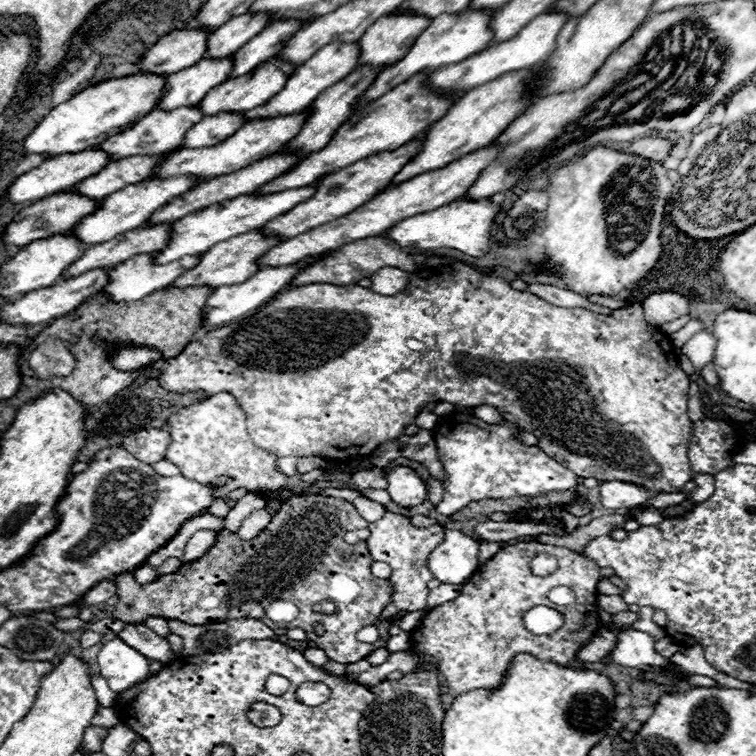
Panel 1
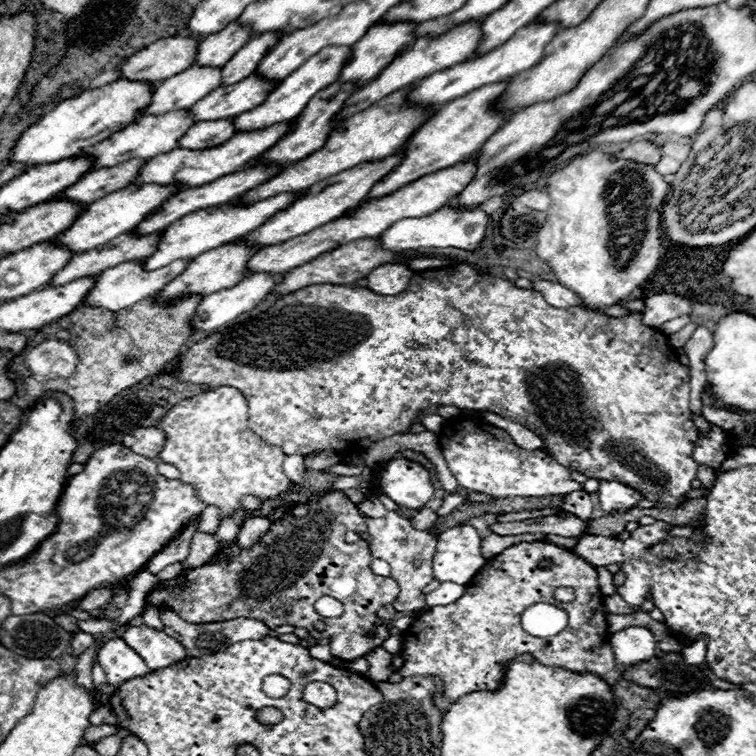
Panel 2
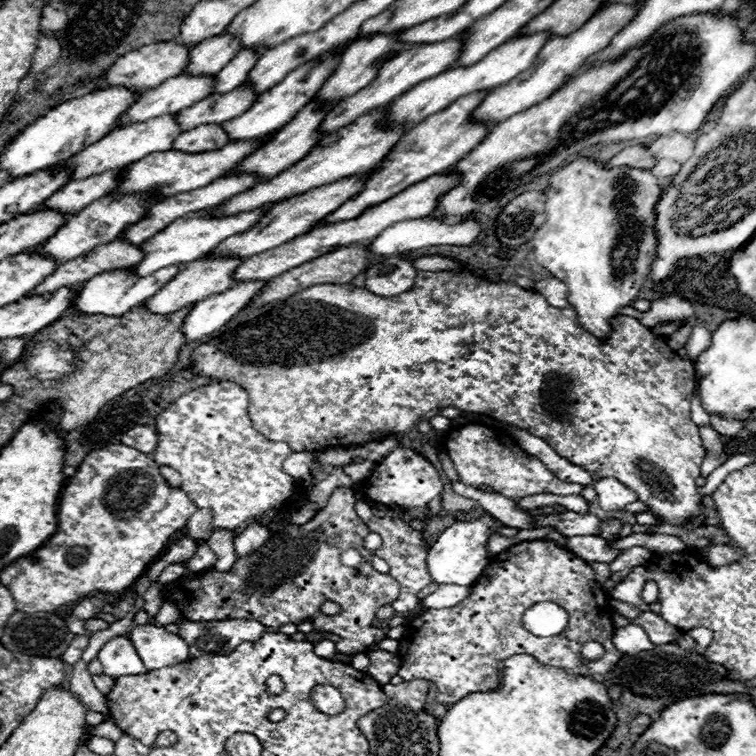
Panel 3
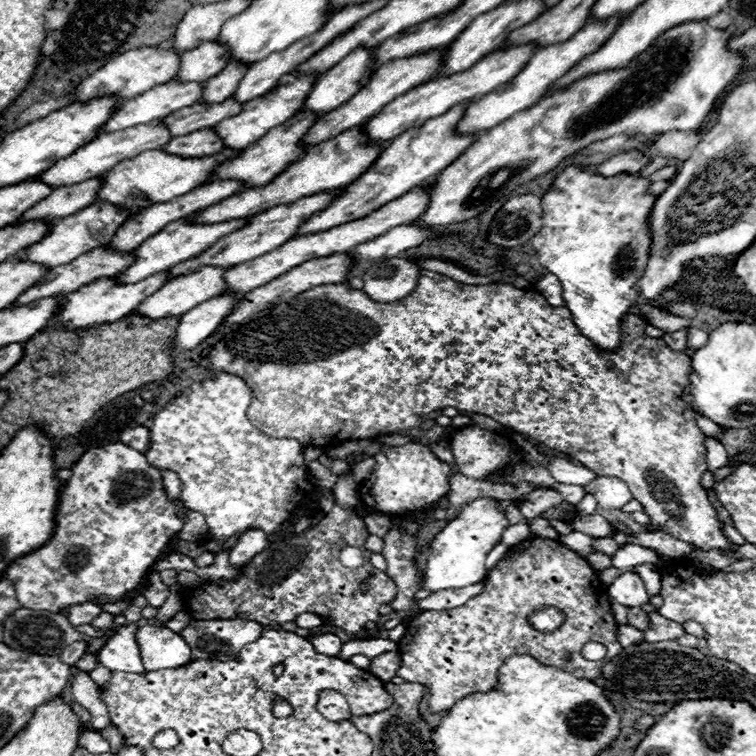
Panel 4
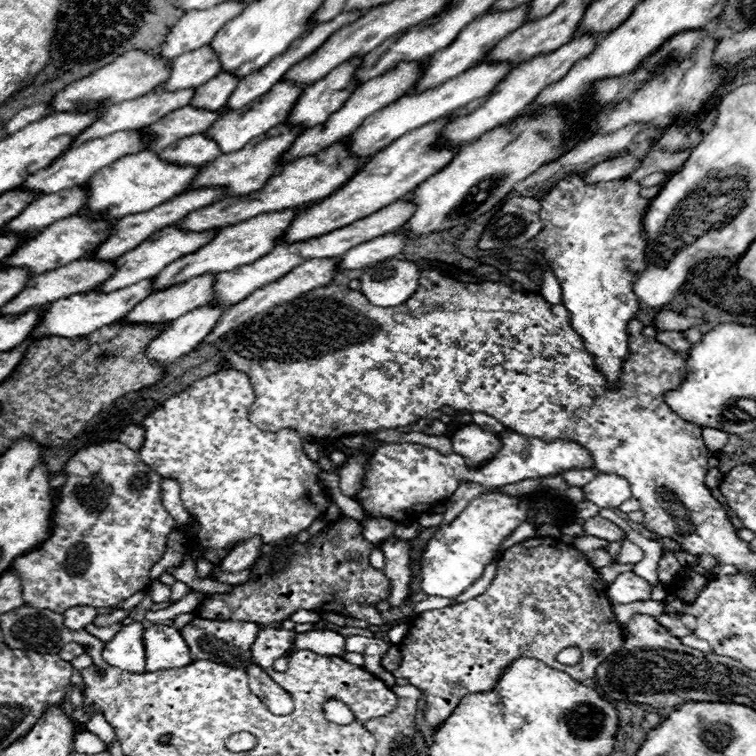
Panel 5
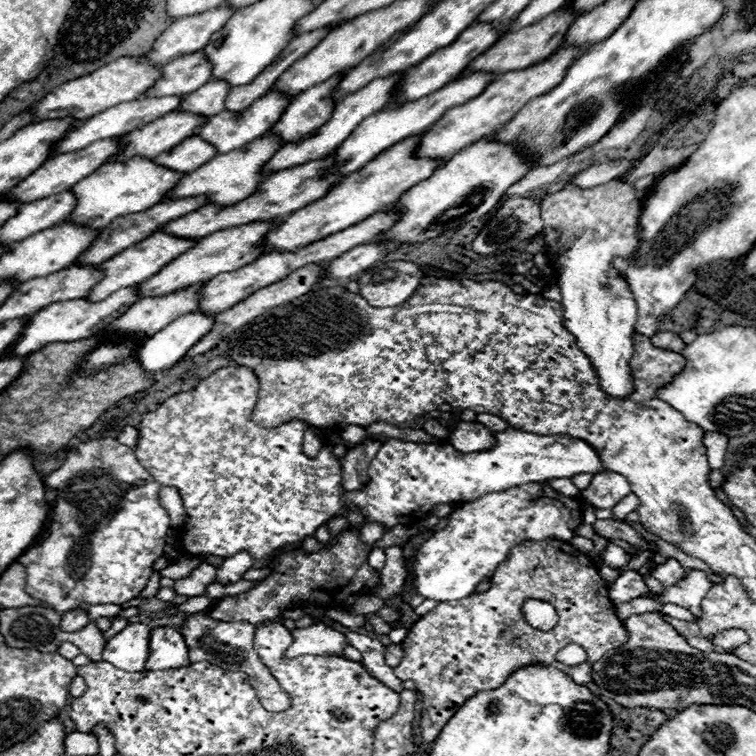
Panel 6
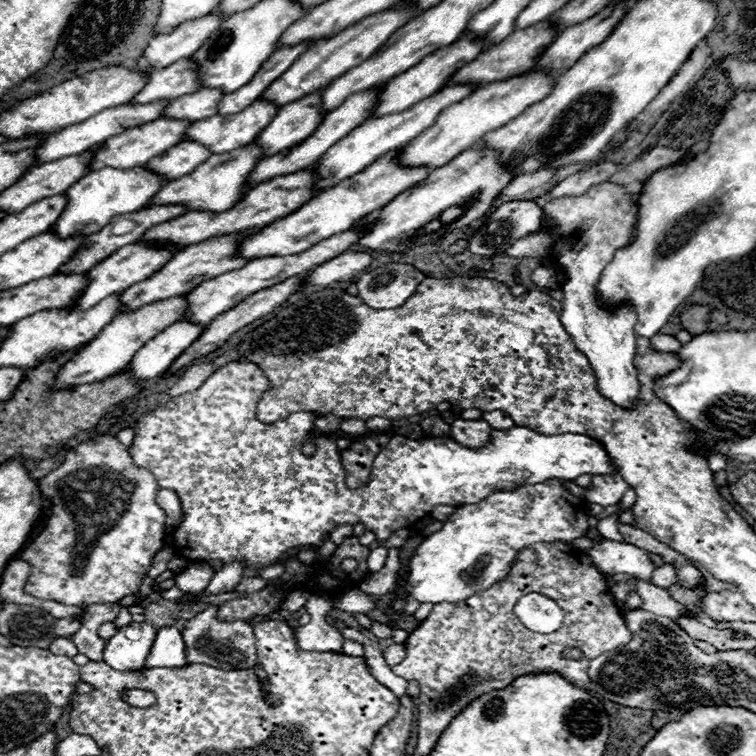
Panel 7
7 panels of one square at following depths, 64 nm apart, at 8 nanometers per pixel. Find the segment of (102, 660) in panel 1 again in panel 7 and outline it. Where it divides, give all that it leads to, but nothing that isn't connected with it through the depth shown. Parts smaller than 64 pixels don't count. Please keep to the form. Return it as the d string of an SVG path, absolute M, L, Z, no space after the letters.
M130 622L106 642L104 662L116 670L140 670L144 668L154 638L154 626L146 622Z

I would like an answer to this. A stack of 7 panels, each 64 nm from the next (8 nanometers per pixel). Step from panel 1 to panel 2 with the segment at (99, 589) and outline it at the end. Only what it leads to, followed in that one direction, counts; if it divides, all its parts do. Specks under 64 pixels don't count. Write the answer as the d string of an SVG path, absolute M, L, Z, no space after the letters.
M98 588L98 590L94 590L94 592L86 594L86 598L82 598L82 600L80 600L78 610L82 610L82 612L98 610L98 608L100 608L100 606L104 606L112 596L114 596L114 592L112 592L110 588Z

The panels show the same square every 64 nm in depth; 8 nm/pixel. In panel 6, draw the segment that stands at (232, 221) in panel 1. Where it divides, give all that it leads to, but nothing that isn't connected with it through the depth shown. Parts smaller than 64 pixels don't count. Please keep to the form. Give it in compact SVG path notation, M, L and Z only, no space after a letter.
M152 234L150 238L146 238L146 242L138 242L138 246L130 246L130 250L122 250L122 254L116 254L114 258L110 258L110 262L96 266L104 274L104 278L90 290L90 296L86 296L86 298L90 302L100 302L120 288L128 288L128 286L134 286L134 284L140 284L140 282L152 278L168 262L172 262L176 256L190 250L194 244L196 242L182 242L182 238L170 238L168 234Z

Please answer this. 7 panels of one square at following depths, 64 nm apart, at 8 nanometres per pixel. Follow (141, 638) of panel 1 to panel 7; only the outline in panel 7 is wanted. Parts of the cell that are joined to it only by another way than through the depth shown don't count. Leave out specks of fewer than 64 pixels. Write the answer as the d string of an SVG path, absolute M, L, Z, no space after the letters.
M174 626L160 628L146 658L146 668L180 668L186 664L186 646L180 630Z

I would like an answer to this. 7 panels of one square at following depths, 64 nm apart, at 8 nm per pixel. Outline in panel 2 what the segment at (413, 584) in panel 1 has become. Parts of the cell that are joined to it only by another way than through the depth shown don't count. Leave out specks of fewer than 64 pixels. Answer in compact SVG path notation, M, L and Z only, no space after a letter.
M388 512L384 518L364 516L364 522L368 526L368 534L372 536L372 544L370 544L372 556L382 558L390 564L390 568L392 568L390 576L400 586L400 594L392 606L398 612L422 610L426 606L426 596L422 594L422 588L434 580L430 562L432 562L432 554L434 554L438 538L428 530L416 530L408 518L402 518L396 512Z

